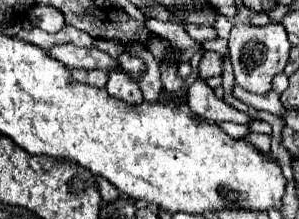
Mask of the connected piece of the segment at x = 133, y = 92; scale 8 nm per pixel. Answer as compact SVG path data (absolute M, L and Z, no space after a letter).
M112 71L112 73L108 73L106 89L108 89L108 93L112 97L118 97L118 99L128 101L128 103L142 103L144 101L138 83L126 71Z

